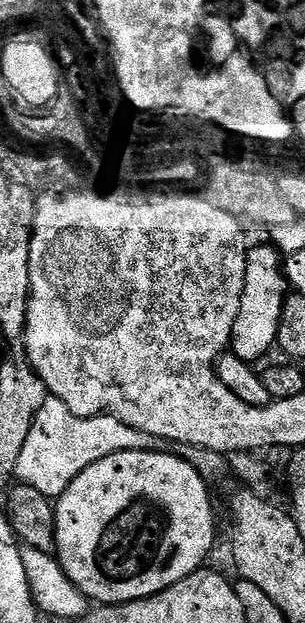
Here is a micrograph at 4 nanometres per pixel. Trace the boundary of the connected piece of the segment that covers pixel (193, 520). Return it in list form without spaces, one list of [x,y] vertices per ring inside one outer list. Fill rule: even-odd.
[[[120,451],[106,456],[86,467],[81,474],[66,488],[63,495],[55,499],[56,508],[56,549],[62,568],[79,590],[96,604],[115,604],[117,602],[133,602],[154,596],[174,584],[178,580],[186,580],[195,570],[201,569],[216,542],[216,514],[212,511],[212,498],[208,495],[205,475],[199,473],[176,455],[159,454],[150,451]]]

